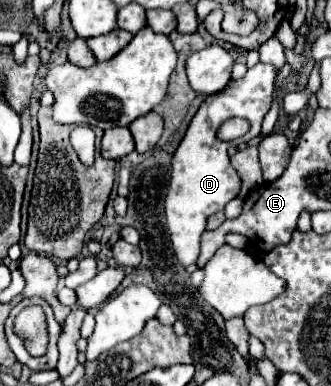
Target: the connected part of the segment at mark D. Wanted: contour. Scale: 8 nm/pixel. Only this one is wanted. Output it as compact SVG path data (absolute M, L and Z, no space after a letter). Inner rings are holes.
M256 63L246 71L242 79L230 81L222 91L216 95L208 95L206 101L200 105L198 113L188 125L188 131L178 145L174 157L172 157L172 175L170 175L170 189L164 201L166 207L166 219L168 219L168 231L172 239L172 249L180 265L188 267L196 263L200 253L200 237L206 231L206 219L222 211L224 205L234 199L240 193L240 177L228 165L228 147L246 143L260 135L264 115L270 109L272 103L272 91L274 91L274 79L276 79L276 67L270 63ZM230 117L244 117L250 121L250 131L236 139L236 141L220 141L216 137L218 127L230 119Z

